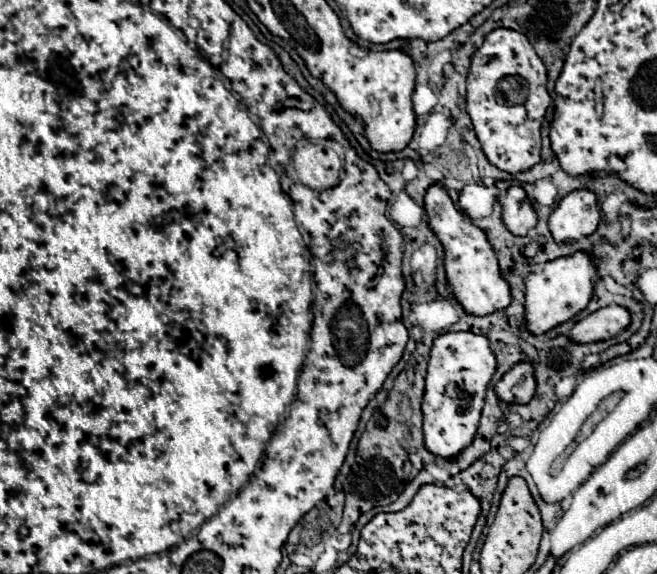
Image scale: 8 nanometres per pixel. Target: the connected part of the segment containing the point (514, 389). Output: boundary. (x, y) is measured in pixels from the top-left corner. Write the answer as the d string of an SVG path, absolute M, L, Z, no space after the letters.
M517 364L513 366L495 386L495 394L503 404L527 404L535 394L533 366Z

